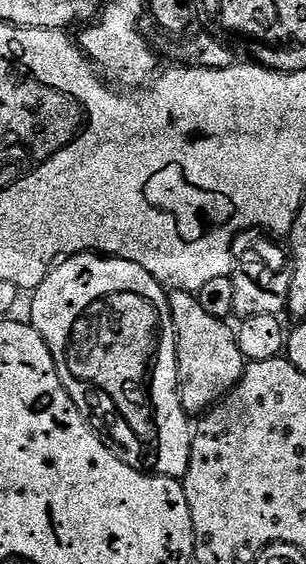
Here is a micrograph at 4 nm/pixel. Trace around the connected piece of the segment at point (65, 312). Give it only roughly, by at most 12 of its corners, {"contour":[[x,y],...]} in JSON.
{"contour":[[116,256],[60,261],[29,304],[85,419],[181,480],[169,292]]}

